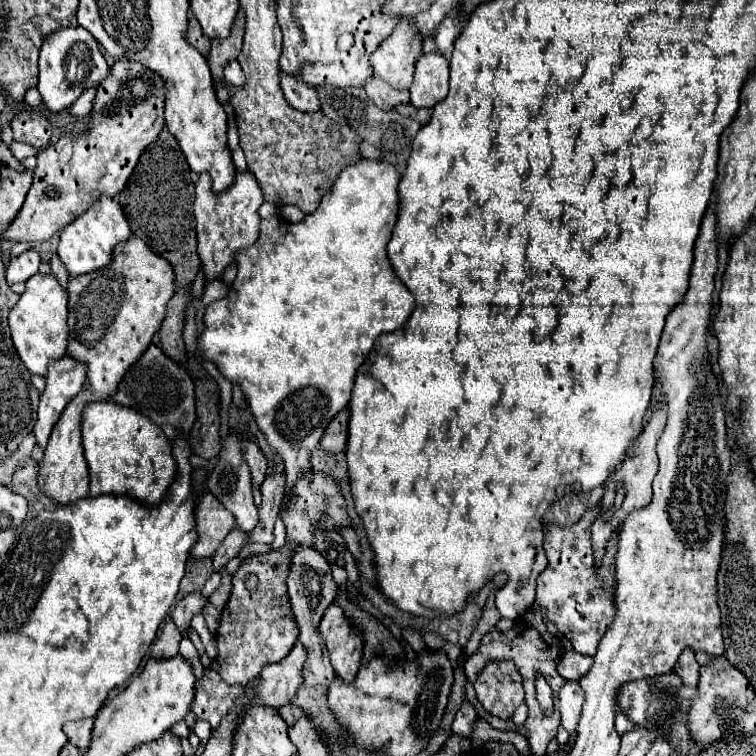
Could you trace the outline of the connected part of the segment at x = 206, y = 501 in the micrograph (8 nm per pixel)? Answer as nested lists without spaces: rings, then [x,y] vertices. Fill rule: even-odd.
[[[212,493],[202,495],[202,499],[196,505],[194,517],[198,541],[190,549],[190,557],[194,559],[212,557],[214,549],[218,549],[226,535],[234,529],[234,517],[222,507],[222,503]]]

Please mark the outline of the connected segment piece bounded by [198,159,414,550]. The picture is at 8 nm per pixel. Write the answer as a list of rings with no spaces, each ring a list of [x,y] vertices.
[[[362,159],[362,163],[350,165],[338,175],[338,179],[332,185],[332,193],[324,195],[322,203],[318,205],[318,209],[314,213],[306,215],[300,223],[288,223],[282,217],[262,219],[260,221],[260,237],[258,237],[258,241],[252,247],[248,247],[248,249],[244,249],[244,251],[240,251],[236,255],[238,272],[234,283],[232,283],[232,289],[228,291],[226,297],[222,297],[222,299],[218,299],[218,301],[214,301],[214,303],[210,303],[206,307],[206,313],[204,313],[204,325],[206,327],[200,333],[200,337],[198,337],[198,351],[206,359],[214,361],[214,365],[218,367],[222,377],[226,377],[232,385],[240,385],[258,429],[264,433],[264,437],[266,437],[268,445],[272,447],[272,451],[278,453],[278,457],[284,461],[286,493],[284,493],[284,501],[282,501],[274,525],[275,539],[271,544],[272,550],[278,550],[286,543],[286,528],[281,519],[282,513],[286,509],[286,503],[288,503],[288,499],[290,499],[290,495],[294,491],[294,485],[296,485],[298,477],[302,477],[302,475],[312,471],[310,455],[318,447],[326,425],[334,419],[334,415],[340,409],[344,409],[348,405],[350,391],[352,391],[352,385],[354,385],[354,375],[356,375],[358,367],[366,361],[376,337],[382,335],[382,333],[390,333],[390,331],[400,329],[408,321],[408,317],[410,317],[410,313],[414,309],[412,293],[402,285],[402,281],[398,281],[398,277],[394,275],[394,271],[390,267],[390,261],[386,257],[386,243],[390,241],[392,227],[394,227],[396,215],[398,215],[398,193],[396,193],[398,181],[400,181],[400,175],[398,175],[394,165],[390,165],[386,161]]]

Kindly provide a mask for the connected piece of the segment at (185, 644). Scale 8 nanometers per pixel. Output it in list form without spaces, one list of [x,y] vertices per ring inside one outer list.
[[[188,637],[182,639],[180,643],[179,653],[192,664],[194,672],[197,676],[196,678],[199,679],[202,677],[204,668],[201,664],[200,656]]]

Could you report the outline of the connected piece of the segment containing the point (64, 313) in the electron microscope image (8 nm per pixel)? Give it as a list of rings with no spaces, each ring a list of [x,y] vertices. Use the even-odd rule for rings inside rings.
[[[36,273],[26,281],[26,291],[20,295],[18,303],[10,311],[10,331],[18,357],[26,365],[32,375],[46,377],[46,367],[50,361],[58,361],[58,357],[66,355],[68,345],[68,297],[66,291],[58,285],[54,275]]]

